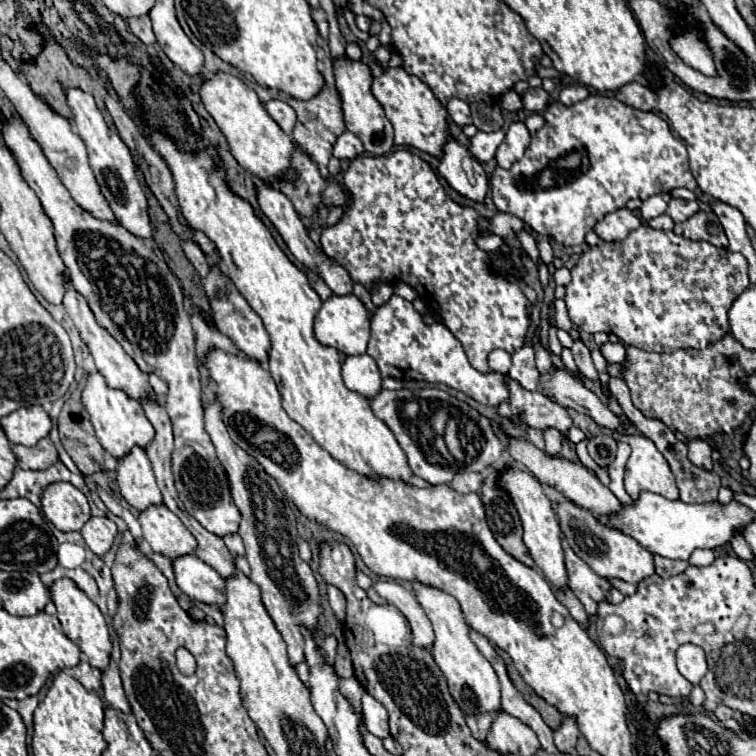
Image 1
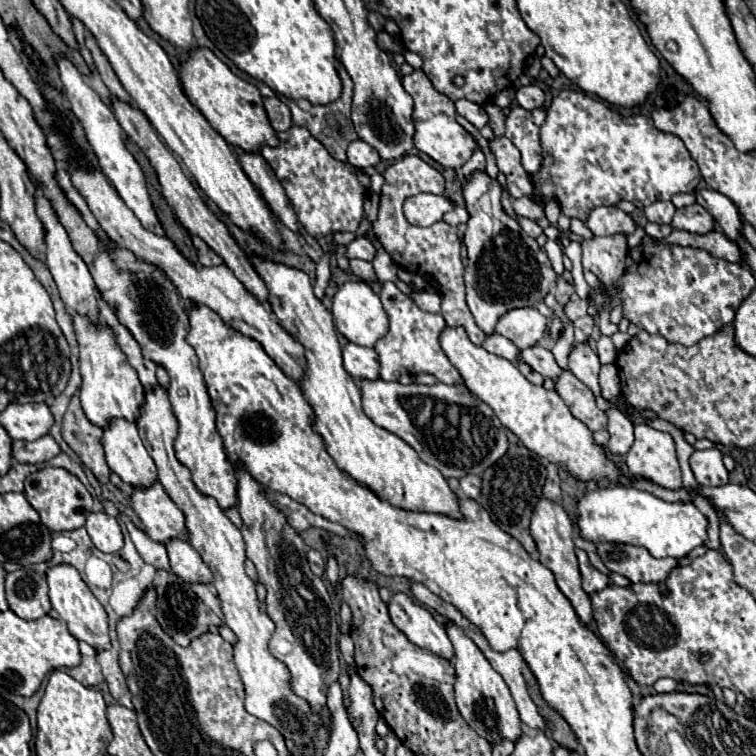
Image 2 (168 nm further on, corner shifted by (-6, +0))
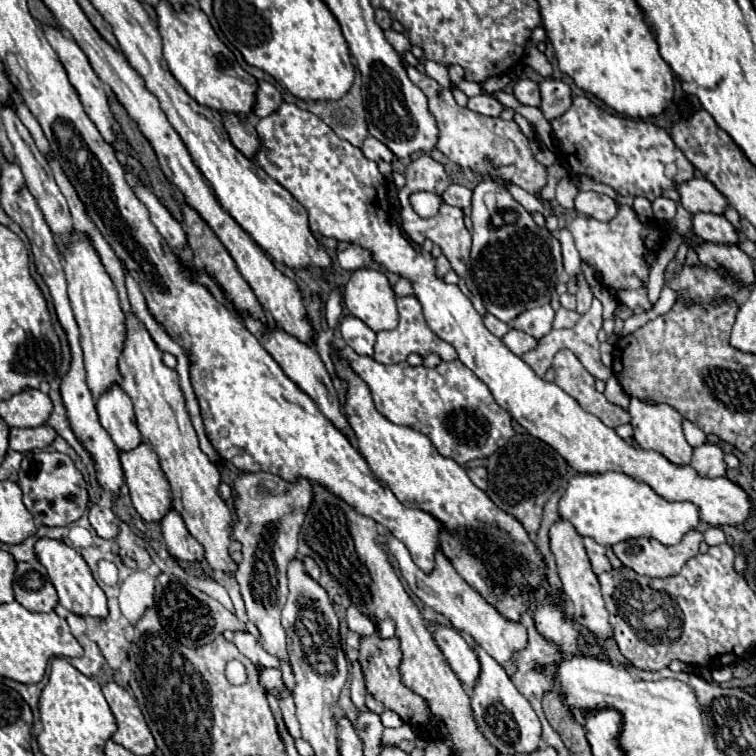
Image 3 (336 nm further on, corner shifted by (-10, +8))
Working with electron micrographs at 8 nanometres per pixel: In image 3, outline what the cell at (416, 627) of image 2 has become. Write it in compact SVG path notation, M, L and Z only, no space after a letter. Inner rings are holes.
M434 625L430 627L432 635L436 637L436 643L440 645L440 651L444 653L448 665L458 675L466 691L472 691L478 683L480 675L480 661L476 657L476 651L462 639L462 635L450 627Z

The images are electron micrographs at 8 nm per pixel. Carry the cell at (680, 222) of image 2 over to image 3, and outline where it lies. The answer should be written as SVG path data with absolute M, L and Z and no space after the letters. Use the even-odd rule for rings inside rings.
M696 213L694 215L694 233L700 233L708 243L720 245L738 245L738 231L726 221L724 215L716 213Z

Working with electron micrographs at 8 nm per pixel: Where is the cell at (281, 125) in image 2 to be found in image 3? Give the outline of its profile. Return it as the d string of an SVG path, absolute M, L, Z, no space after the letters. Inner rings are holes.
M260 81L252 113L256 117L268 117L270 113L274 113L280 107L280 103L282 103L282 95L278 93L278 89L268 81Z

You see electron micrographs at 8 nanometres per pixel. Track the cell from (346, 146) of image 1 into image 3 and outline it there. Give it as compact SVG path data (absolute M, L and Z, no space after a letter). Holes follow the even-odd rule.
M368 137L368 139L364 141L362 151L364 151L364 155L366 155L368 159L372 159L372 161L392 161L392 159L394 159L394 153L392 153L382 141L378 141L378 139L374 139L374 137Z

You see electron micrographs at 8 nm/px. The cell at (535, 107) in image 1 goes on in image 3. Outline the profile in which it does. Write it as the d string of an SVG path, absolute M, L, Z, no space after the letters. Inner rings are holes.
M522 79L522 81L518 81L514 85L514 97L522 105L532 105L532 107L538 107L540 105L538 85L534 81L530 81L530 79Z

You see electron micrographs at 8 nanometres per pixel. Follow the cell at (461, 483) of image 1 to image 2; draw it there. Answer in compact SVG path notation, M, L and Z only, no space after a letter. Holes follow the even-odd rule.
M466 475L460 479L460 493L470 499L480 497L480 487L482 487L482 479L478 475Z

